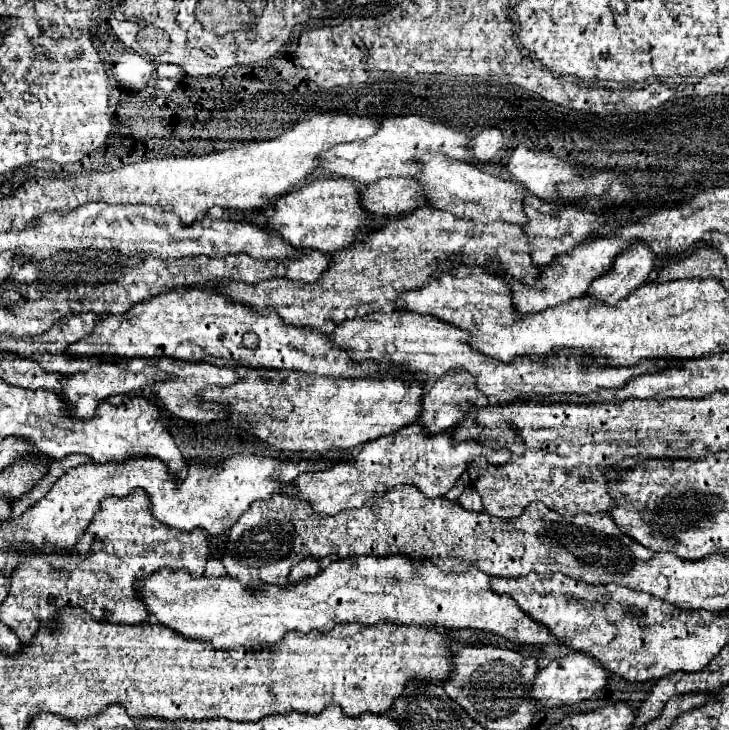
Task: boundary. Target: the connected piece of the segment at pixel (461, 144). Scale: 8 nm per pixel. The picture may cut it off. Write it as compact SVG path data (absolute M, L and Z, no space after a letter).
M404 115L404 117L388 117L384 119L382 127L364 141L342 143L332 151L322 155L322 169L330 171L336 177L354 179L360 185L376 183L382 177L416 177L422 171L420 163L416 161L418 151L436 151L460 161L474 161L474 153L468 147L470 137L454 127L444 123L436 123L430 119L422 119L418 115Z

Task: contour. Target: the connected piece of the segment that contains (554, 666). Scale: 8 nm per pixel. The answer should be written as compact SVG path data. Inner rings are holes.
M572 651L566 657L554 659L548 667L538 671L534 679L532 697L540 701L540 709L550 709L558 705L572 705L582 699L590 699L596 691L604 689L610 683L610 673L600 669L600 663L596 663L588 653L584 651Z

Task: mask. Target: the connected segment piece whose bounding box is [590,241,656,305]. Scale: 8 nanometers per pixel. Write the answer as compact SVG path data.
M636 241L632 247L628 247L628 251L622 251L622 255L616 257L616 263L608 275L600 275L600 279L592 283L590 295L608 305L614 305L648 281L654 263L656 255L648 251L648 245Z

